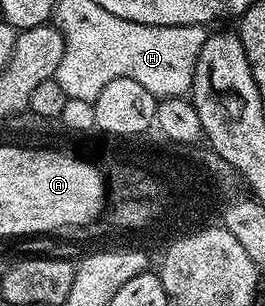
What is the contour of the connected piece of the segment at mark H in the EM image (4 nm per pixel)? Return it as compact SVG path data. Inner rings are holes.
M121 17L111 23L95 23L95 35L83 35L71 43L71 51L61 57L63 83L69 99L94 100L109 81L129 77L141 81L149 93L159 99L178 99L191 89L197 57L205 45L209 31L197 25L141 25Z

